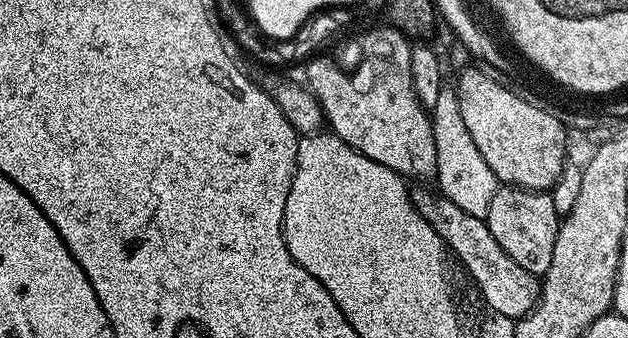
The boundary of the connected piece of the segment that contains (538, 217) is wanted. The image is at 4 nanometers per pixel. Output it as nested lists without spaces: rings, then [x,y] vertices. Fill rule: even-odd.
[[[503,184],[495,191],[485,222],[493,238],[513,262],[520,263],[521,267],[535,275],[543,275],[548,271],[560,222],[549,192]]]

